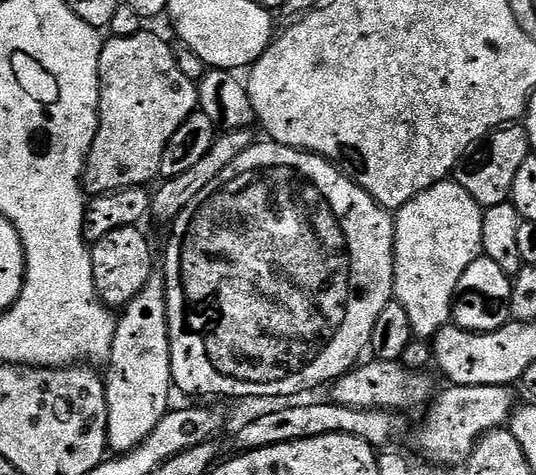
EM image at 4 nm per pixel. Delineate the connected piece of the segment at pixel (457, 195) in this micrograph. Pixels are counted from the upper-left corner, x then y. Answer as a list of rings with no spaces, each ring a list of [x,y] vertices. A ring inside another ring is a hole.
[[[445,179],[443,181],[439,181],[436,185],[431,185],[429,189],[422,191],[414,199],[407,201],[401,209],[395,210],[394,224],[396,226],[396,230],[394,231],[394,251],[392,252],[392,258],[394,259],[394,283],[392,284],[392,292],[394,294],[394,300],[398,303],[402,303],[402,307],[406,307],[406,315],[410,315],[410,327],[417,338],[435,338],[436,333],[451,322],[452,300],[456,294],[458,279],[462,279],[462,271],[466,271],[466,267],[470,267],[470,263],[474,263],[476,258],[481,256],[482,253],[483,218],[484,209],[482,206],[479,205],[478,202],[462,188],[462,186],[457,185],[455,180],[452,179]]]

